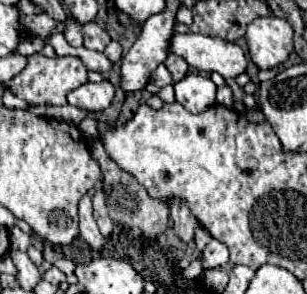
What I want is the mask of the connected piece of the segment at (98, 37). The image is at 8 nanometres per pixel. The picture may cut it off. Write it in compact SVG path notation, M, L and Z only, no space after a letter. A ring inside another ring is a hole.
M89 21L89 23L81 25L81 31L83 31L83 39L85 39L83 45L87 49L103 51L109 45L109 41L112 41L109 33L103 27L99 27L95 21Z

